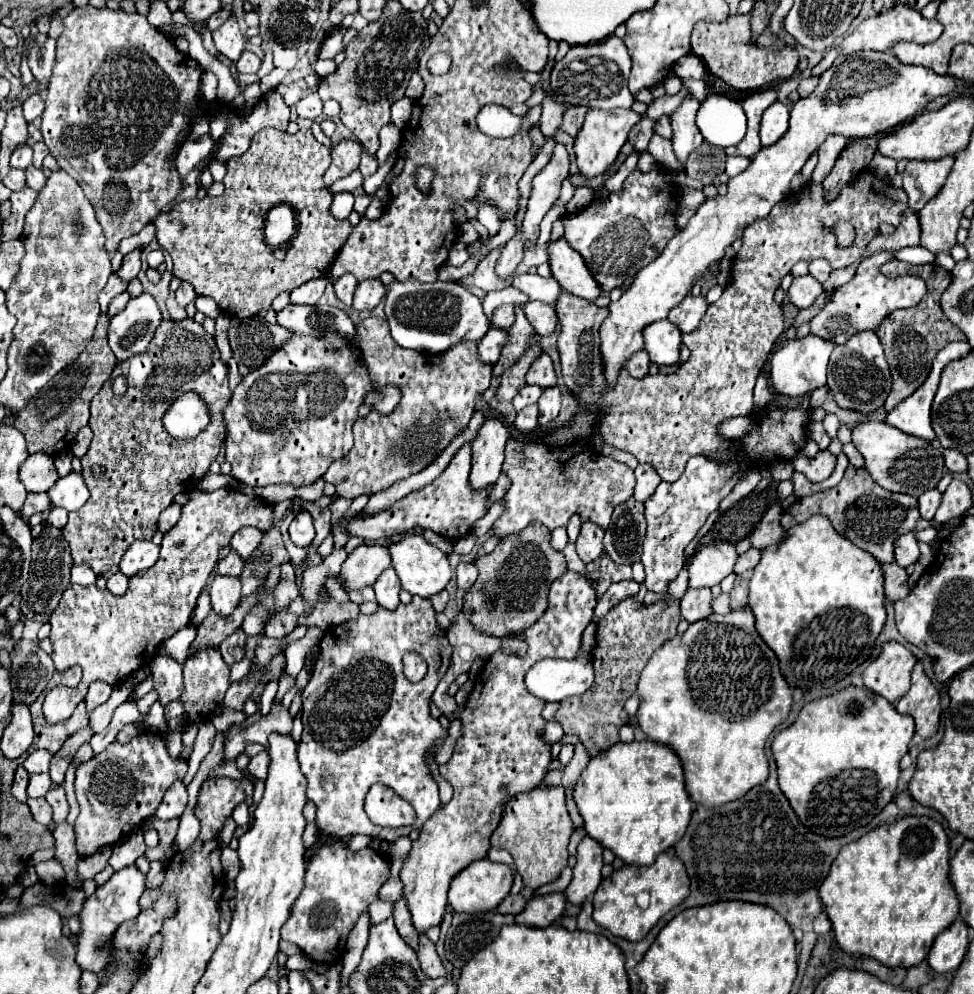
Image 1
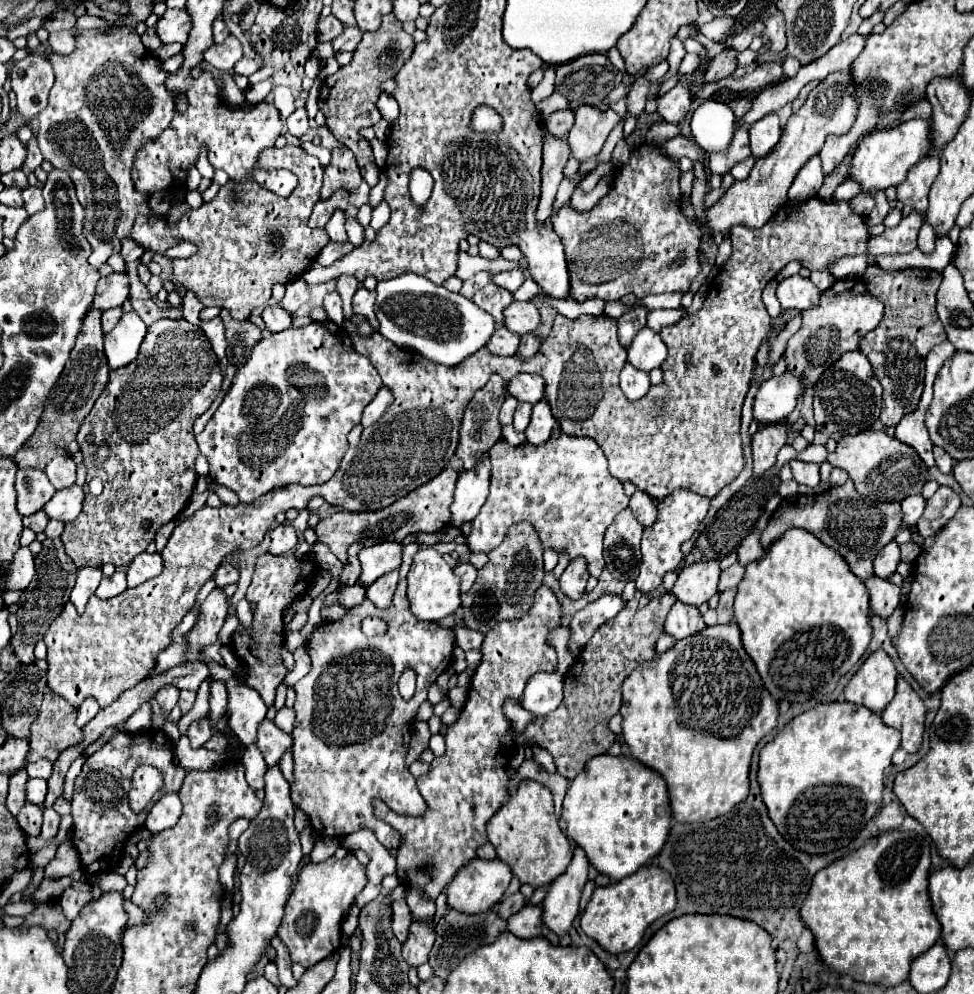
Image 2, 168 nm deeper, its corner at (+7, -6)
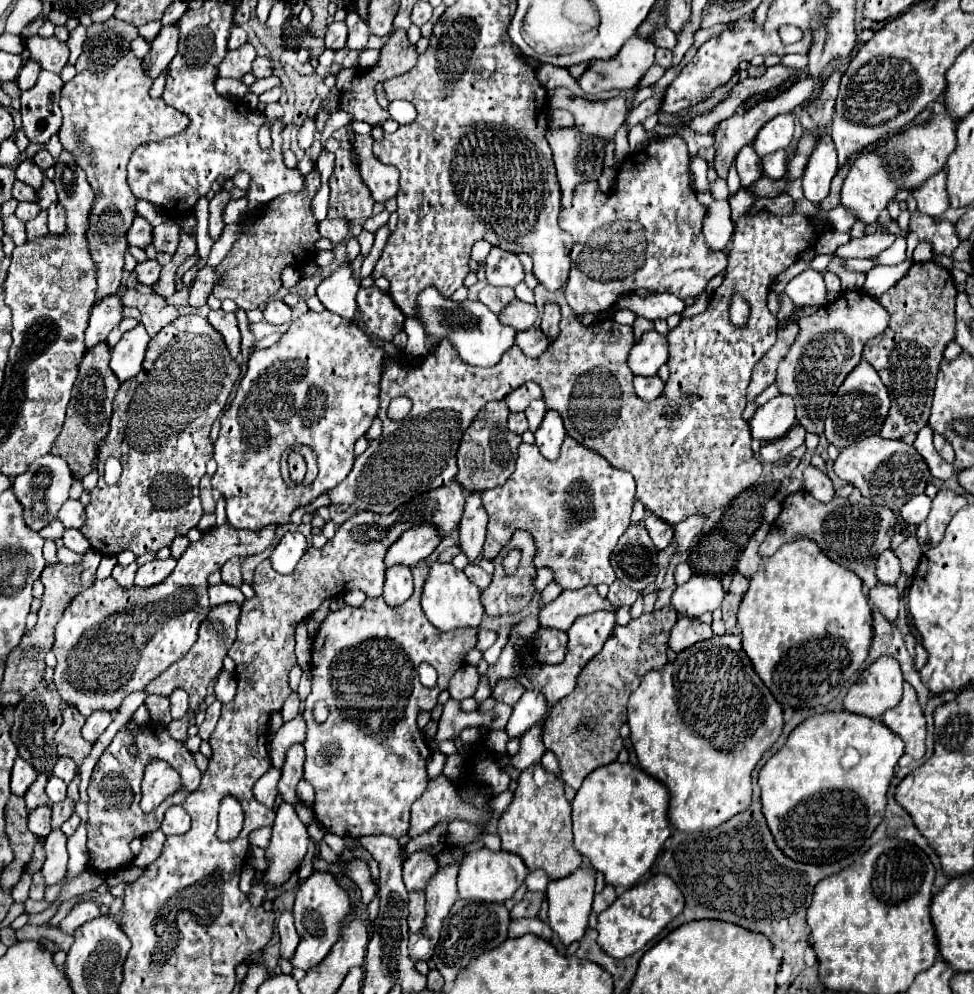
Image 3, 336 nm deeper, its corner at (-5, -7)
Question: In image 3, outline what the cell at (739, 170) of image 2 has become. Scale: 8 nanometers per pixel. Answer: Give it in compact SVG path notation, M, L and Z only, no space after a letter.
M787 150L771 152L763 158L763 174L771 180L781 180L787 174Z

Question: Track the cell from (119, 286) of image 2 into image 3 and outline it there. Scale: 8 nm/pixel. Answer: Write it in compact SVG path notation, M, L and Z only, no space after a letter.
M109 296L105 300L101 300L93 310L91 310L91 318L89 318L89 326L85 330L85 350L93 348L93 344L105 342L109 332L119 324L123 304L121 300L115 296Z

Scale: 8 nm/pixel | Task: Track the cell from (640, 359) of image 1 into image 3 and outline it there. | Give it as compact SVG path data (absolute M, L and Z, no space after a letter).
M635 376L633 378L633 386L635 386L635 394L645 402L651 402L657 396L661 396L661 392L665 388L665 384L663 384L663 380L659 376L651 376L651 378Z

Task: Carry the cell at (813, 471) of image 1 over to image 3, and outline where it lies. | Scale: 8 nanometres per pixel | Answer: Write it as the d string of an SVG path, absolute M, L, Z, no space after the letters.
M807 466L803 470L803 488L807 492L811 492L811 496L815 496L821 502L829 502L835 496L835 490L833 490L829 476L825 472L817 470L815 466Z

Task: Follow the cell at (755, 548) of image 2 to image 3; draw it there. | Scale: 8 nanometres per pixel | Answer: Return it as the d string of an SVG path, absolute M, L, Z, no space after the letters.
M751 538L751 540L747 542L747 548L743 550L743 554L741 554L739 560L737 560L737 572L739 572L741 576L751 578L751 576L757 572L759 562L761 562L761 556L757 554L757 550L759 550L759 542Z

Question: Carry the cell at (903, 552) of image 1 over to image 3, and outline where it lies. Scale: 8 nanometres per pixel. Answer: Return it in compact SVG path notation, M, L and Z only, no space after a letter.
M891 550L881 552L881 556L877 558L877 580L881 584L895 584L899 576L901 576L899 558Z

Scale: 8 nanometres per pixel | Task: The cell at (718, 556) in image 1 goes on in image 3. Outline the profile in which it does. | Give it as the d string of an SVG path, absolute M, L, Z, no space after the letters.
M691 576L683 586L677 586L671 604L681 616L701 616L721 606L725 592L715 576Z

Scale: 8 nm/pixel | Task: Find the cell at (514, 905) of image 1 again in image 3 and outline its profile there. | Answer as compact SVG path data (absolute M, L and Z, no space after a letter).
M527 890L523 900L517 902L511 910L511 918L535 918L539 908L541 908L541 902L545 900L545 892L533 892L533 890Z

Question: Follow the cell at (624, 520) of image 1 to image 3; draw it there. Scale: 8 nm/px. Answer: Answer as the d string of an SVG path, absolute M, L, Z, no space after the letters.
M641 524L629 526L611 552L615 576L633 590L645 590L655 582L659 572L657 552L659 550L653 546L647 530Z

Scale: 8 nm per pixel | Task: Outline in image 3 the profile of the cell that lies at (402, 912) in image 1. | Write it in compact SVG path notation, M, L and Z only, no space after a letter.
M413 890L409 892L409 930L417 932L423 928L423 920L425 920L425 894L421 890Z

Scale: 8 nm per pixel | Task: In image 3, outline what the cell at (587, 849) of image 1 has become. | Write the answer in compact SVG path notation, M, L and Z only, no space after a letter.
M577 868L571 876L551 880L547 884L547 902L549 902L549 926L559 936L559 940L569 946L583 938L591 914L593 904L593 888L595 888L595 872L593 868Z

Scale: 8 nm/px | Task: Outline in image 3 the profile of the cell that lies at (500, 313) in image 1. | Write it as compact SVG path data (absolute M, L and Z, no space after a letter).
M485 286L481 292L479 292L479 300L491 308L495 314L499 314L507 304L509 300L513 300L515 294L513 294L513 288L497 288L497 286Z

